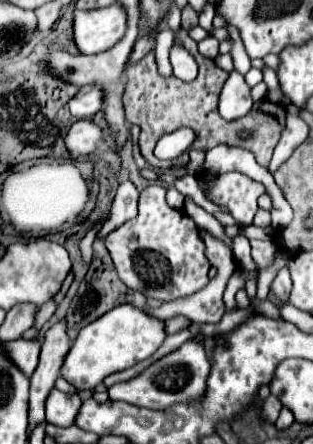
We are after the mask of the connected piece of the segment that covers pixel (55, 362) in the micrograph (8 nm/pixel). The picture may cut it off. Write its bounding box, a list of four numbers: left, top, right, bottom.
[28,319,70,427]

